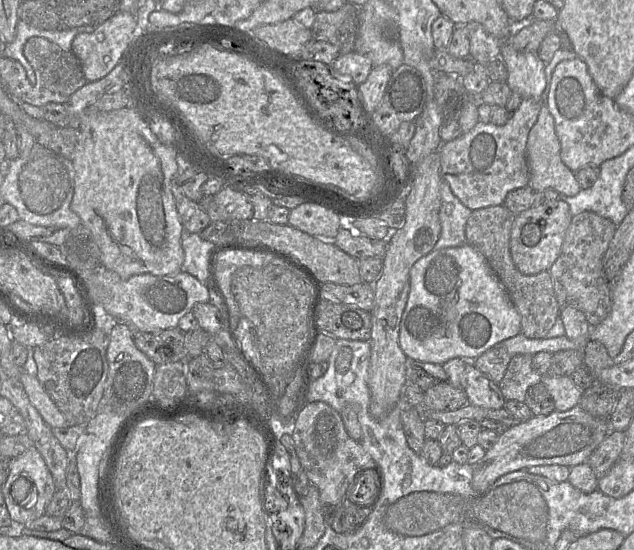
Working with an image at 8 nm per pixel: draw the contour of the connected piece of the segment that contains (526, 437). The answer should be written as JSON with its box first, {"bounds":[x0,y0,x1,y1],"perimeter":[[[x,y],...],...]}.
{"bounds":[472,404,609,492],"perimeter":[[[579,404],[567,411],[554,410],[548,415],[532,416],[499,434],[497,443],[472,466],[472,487],[484,492],[501,476],[530,466],[560,464],[572,467],[583,463],[609,432],[609,419],[592,416]]]}

